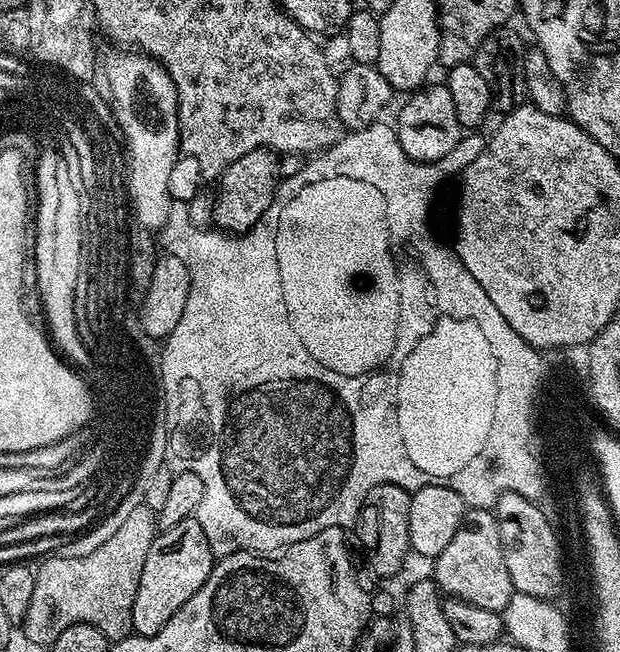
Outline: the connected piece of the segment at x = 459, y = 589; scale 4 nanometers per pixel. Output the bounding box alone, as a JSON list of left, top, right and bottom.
[434,508,514,613]

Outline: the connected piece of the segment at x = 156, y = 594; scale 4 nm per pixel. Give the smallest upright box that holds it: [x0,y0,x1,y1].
[133,516,213,636]

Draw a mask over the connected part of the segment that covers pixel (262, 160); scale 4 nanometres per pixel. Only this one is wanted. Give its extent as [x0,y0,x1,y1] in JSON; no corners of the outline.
[214,148,280,234]

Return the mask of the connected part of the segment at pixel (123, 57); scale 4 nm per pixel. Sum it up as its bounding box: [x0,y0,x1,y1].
[104,50,180,230]

